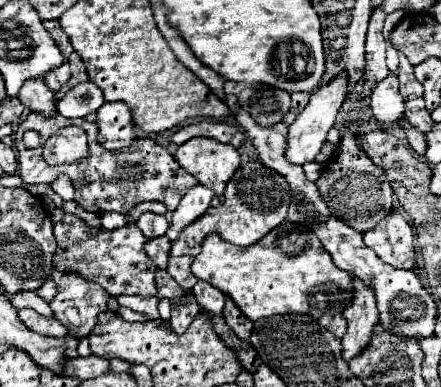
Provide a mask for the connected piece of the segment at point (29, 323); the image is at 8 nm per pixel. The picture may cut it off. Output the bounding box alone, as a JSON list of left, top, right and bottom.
[18,309,68,337]

